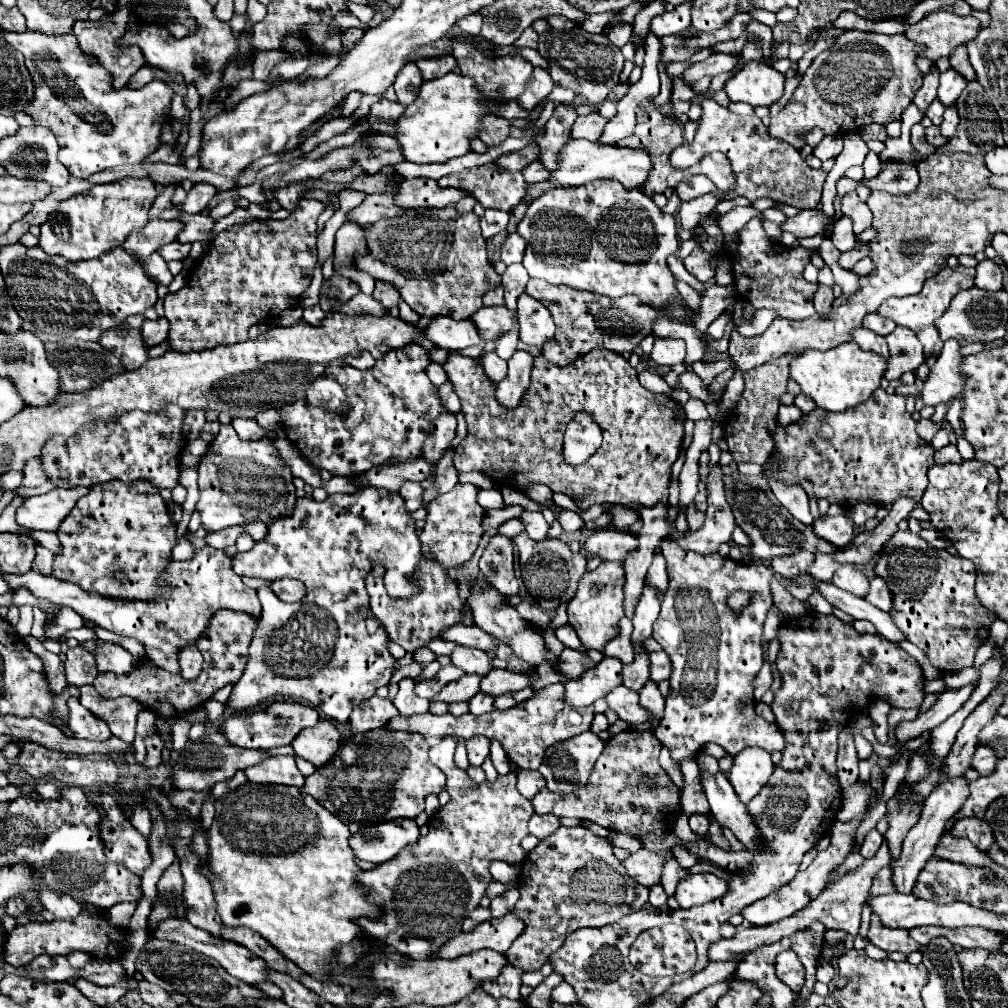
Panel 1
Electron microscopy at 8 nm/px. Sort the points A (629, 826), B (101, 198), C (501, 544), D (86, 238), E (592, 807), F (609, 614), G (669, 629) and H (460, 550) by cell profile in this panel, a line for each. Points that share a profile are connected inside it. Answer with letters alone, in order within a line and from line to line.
A E
B D
C
F
G
H

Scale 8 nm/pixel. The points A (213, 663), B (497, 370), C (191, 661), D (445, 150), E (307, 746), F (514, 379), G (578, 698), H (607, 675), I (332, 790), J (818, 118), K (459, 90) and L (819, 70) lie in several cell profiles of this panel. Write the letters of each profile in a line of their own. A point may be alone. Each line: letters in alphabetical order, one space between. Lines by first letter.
A
B
C
D K
E
F
G H
I
J L

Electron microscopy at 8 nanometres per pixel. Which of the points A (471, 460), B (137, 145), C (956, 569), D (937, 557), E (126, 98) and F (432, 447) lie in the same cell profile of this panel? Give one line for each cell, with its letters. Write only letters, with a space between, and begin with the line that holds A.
A
B E
C D
F

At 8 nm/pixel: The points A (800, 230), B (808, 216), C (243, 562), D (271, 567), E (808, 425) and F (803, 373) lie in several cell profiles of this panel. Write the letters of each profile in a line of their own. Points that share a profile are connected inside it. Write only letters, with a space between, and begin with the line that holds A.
A B
C D
E
F

